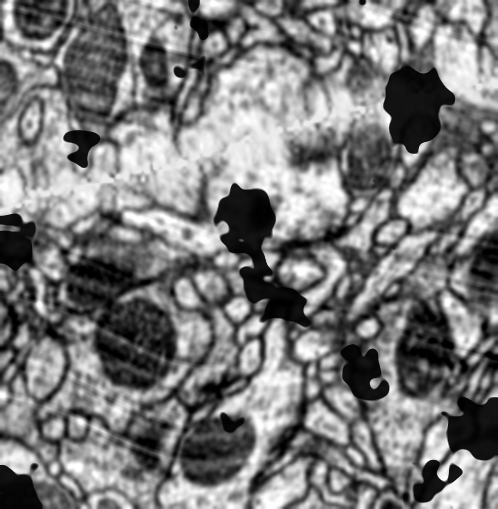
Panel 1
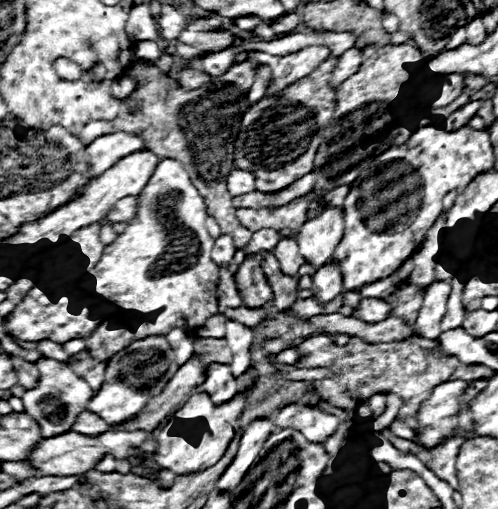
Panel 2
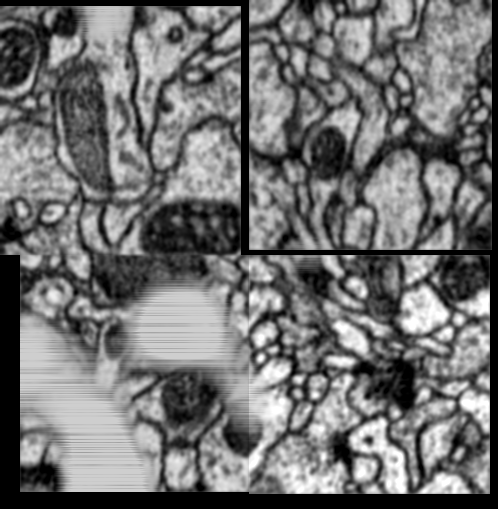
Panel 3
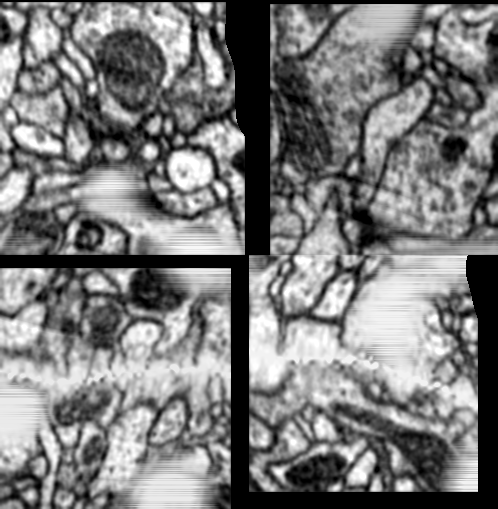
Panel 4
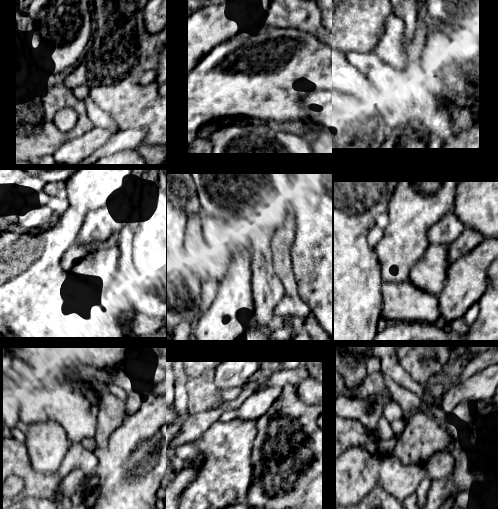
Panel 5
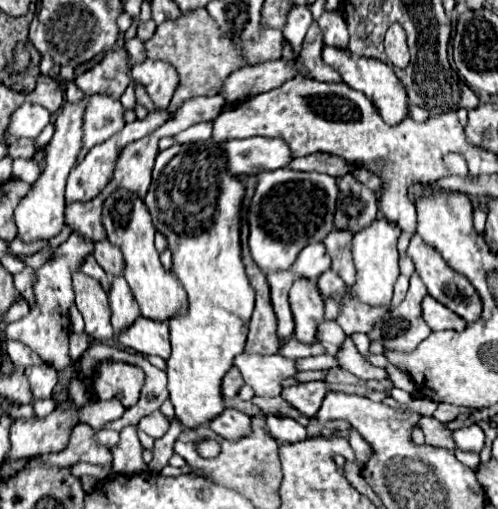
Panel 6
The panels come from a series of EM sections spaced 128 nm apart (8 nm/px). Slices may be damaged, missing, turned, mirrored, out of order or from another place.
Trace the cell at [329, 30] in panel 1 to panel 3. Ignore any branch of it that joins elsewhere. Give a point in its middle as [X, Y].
[296, 25]

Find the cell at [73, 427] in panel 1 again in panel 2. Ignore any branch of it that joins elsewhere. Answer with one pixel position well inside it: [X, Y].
[348, 65]

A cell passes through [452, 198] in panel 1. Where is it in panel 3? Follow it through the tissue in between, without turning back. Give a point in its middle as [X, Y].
[394, 188]

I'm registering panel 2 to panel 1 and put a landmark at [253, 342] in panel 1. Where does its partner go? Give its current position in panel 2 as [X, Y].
[299, 250]

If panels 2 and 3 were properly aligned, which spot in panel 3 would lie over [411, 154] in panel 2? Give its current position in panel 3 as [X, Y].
[223, 452]

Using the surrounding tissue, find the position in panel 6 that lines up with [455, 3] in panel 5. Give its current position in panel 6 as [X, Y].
[90, 45]

